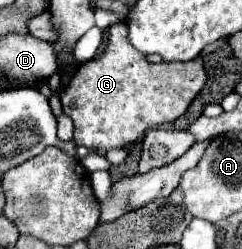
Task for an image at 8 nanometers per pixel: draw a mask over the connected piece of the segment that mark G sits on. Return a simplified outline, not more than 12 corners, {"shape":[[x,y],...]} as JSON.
{"shape":[[128,26],[66,90],[74,142],[124,148],[180,118],[202,58],[150,64]]}

